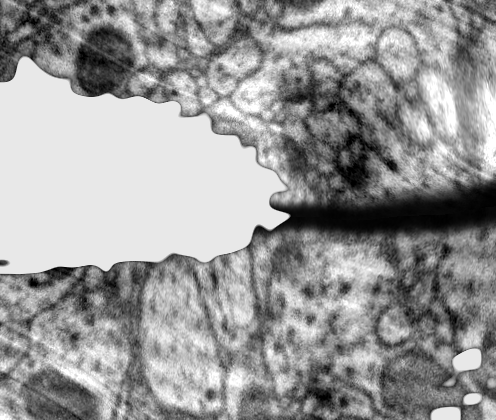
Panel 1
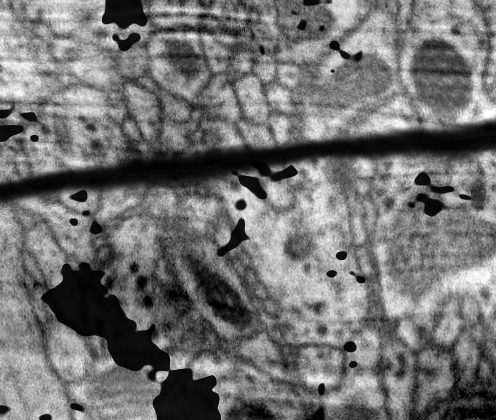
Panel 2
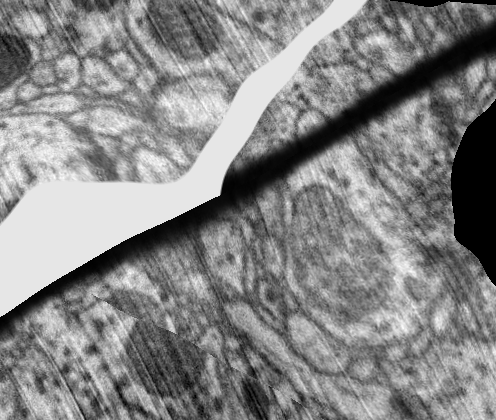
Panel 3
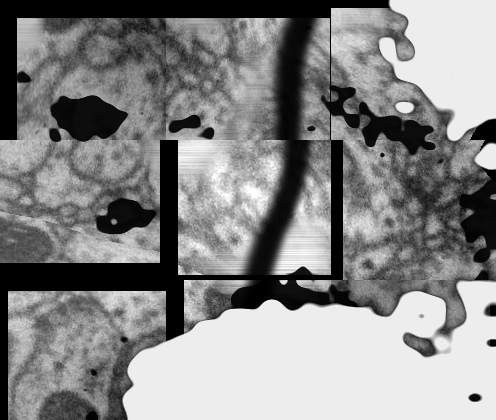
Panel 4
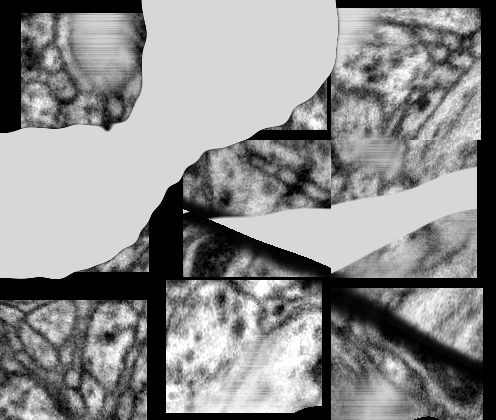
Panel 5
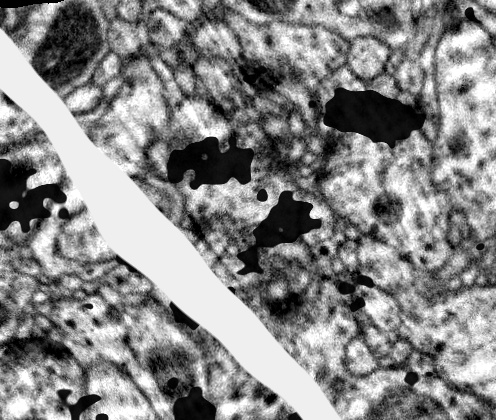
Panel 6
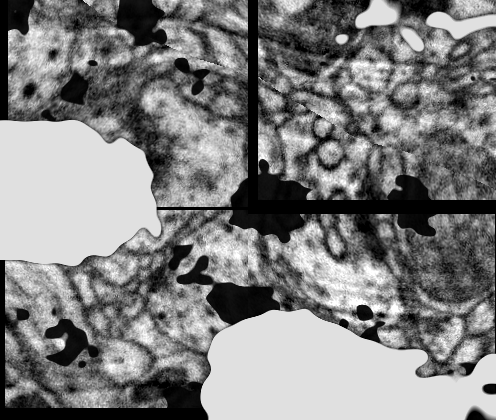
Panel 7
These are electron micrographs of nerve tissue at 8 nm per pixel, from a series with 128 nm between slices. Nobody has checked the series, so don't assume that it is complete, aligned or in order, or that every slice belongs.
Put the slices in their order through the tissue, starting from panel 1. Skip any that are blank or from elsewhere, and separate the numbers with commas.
1, 6, 4, 3, 5, 7, 2

